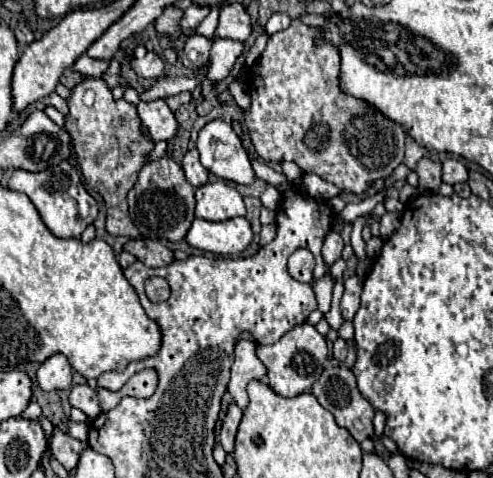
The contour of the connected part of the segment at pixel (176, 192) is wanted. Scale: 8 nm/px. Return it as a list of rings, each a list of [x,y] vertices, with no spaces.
[[[161,156],[157,162],[147,162],[135,186],[127,194],[129,216],[141,236],[159,242],[179,242],[185,238],[195,218],[195,188],[185,180],[183,168],[169,156]]]

